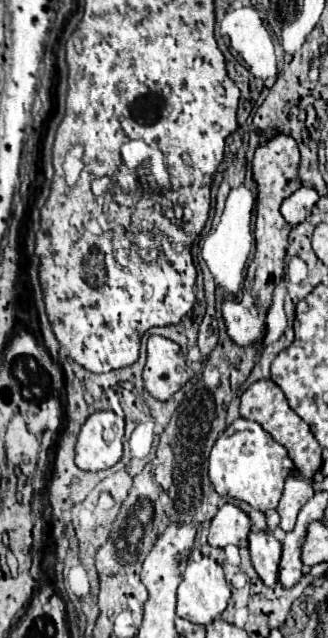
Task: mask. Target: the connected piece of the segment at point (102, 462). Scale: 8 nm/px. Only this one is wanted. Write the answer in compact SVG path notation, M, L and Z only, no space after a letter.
M94 412L80 428L76 466L80 470L106 470L122 458L124 418L114 412Z

